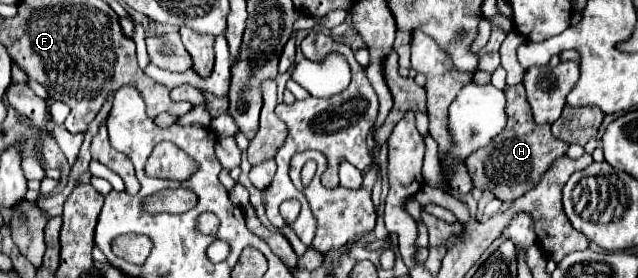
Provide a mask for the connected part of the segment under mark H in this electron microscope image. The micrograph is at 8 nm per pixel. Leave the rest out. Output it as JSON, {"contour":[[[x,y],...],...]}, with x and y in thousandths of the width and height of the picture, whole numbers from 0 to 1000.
{"contour":[[[821,306],[793,313],[793,414],[796,414],[796,435],[793,435],[790,471],[777,486],[762,529],[743,543],[730,572],[730,608],[743,651],[743,673],[755,687],[768,687],[777,701],[777,716],[799,730],[818,709],[834,673],[840,673],[856,601],[862,601],[868,572],[887,558],[890,514],[871,500],[859,450],[837,457],[837,428],[824,363]]]}

